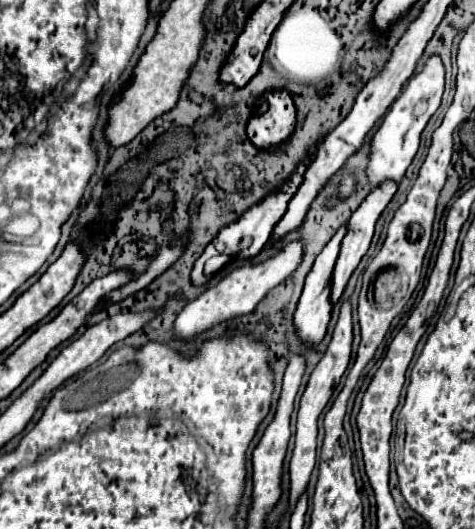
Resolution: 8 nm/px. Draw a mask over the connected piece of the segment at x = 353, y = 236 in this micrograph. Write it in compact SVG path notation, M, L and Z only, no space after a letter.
M385 181L385 183L377 185L377 187L373 187L373 189L369 191L369 195L363 199L363 203L357 207L357 211L351 215L349 225L347 225L347 235L345 235L345 239L343 239L343 243L341 243L341 253L339 253L335 271L333 271L333 295L331 295L333 303L339 301L343 289L345 289L349 277L351 277L351 273L353 273L355 267L359 265L361 257L367 253L367 249L369 249L369 245L371 245L371 239L373 239L375 223L377 223L381 211L383 211L383 209L387 207L387 203L391 201L391 197L395 195L395 191L397 191L397 183L395 183L395 181Z

